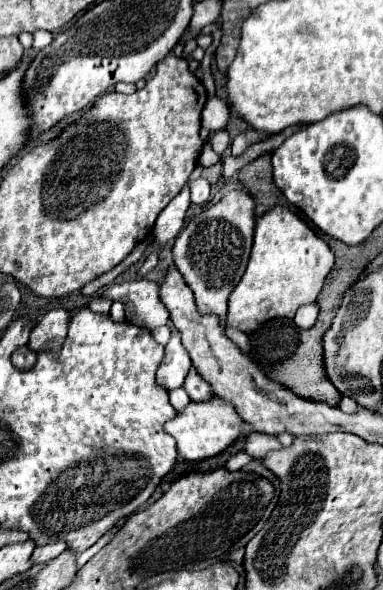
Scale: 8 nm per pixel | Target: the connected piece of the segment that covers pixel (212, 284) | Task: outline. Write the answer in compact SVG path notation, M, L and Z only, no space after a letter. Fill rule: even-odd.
M232 190L214 206L192 216L186 228L176 236L172 254L178 272L184 276L186 284L192 288L196 306L200 314L226 316L230 290L240 282L254 234L254 200L242 192Z

